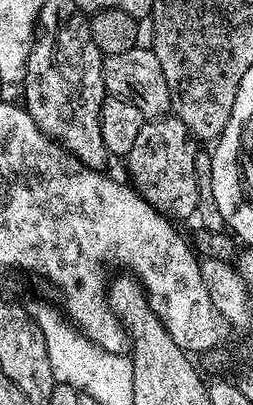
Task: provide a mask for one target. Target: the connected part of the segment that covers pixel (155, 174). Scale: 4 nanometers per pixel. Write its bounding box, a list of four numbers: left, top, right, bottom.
[125,117,201,221]

